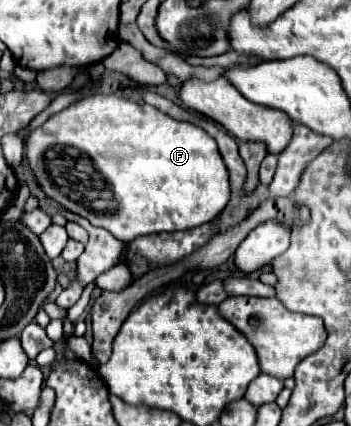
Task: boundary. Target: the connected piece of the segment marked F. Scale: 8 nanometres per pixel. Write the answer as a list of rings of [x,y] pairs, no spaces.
[[[92,95],[86,97],[74,105],[70,105],[68,109],[60,111],[58,115],[52,115],[42,127],[38,127],[30,139],[28,139],[28,167],[32,169],[32,173],[36,175],[40,187],[44,189],[44,193],[48,197],[52,197],[54,201],[58,201],[64,209],[88,219],[94,227],[104,227],[108,229],[118,241],[130,243],[136,237],[142,235],[150,235],[150,233],[160,233],[160,231],[186,231],[186,229],[194,229],[198,225],[210,223],[218,217],[220,211],[224,211],[224,207],[230,201],[230,181],[228,181],[228,169],[224,165],[224,159],[220,157],[218,145],[216,141],[198,125],[192,125],[188,121],[176,121],[170,115],[164,115],[162,111],[150,107],[150,105],[136,105],[128,99],[116,97],[116,95]]]

